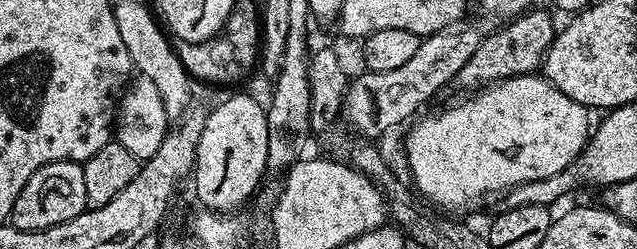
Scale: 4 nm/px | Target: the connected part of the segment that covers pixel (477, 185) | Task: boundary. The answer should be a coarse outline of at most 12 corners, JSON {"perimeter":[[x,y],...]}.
{"perimeter":[[538,73],[406,132],[438,209],[552,177],[591,112]]}

